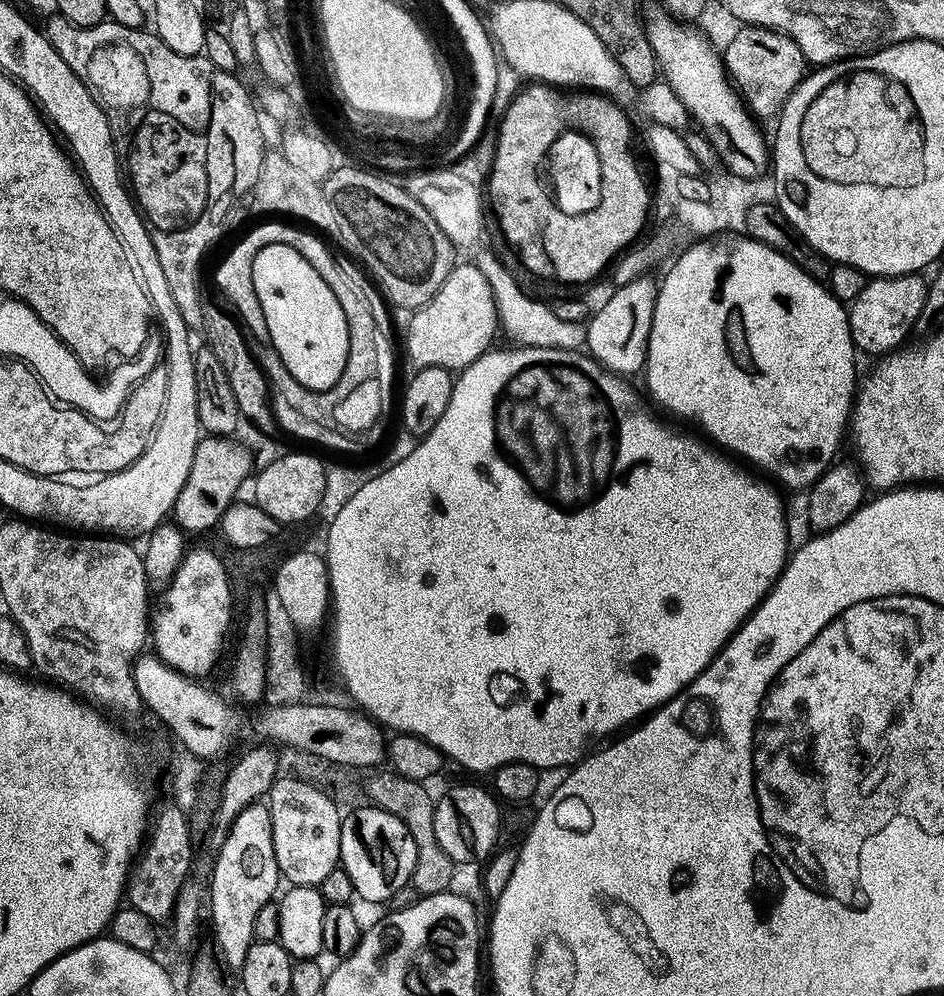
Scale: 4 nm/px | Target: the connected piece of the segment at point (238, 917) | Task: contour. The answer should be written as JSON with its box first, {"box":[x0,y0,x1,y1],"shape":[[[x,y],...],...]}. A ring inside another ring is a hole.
{"box":[210,803,281,970],"shape":[[[252,803],[234,818],[226,840],[222,842],[210,885],[212,932],[216,935],[217,948],[215,951],[219,959],[225,965],[228,963],[232,970],[238,970],[242,966],[246,950],[254,942],[254,918],[258,918],[258,910],[273,903],[281,884],[278,858],[274,858],[274,834],[267,803]]]}

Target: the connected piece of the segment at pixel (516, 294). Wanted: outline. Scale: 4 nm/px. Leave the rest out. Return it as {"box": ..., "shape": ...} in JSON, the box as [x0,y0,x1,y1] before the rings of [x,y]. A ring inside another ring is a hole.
{"box":[474,252,585,352],"shape":[[[484,252],[474,260],[480,273],[487,278],[492,287],[492,297],[496,299],[496,315],[502,332],[509,336],[509,341],[530,348],[565,348],[571,352],[585,347],[585,325],[581,322],[562,322],[551,307],[532,296],[527,296],[520,289],[512,272],[492,252]]]}

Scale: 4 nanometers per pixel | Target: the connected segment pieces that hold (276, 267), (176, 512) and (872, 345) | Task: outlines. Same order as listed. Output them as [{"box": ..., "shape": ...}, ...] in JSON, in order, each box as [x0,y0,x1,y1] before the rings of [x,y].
[{"box":[253,243,348,392],"shape":[[[272,243],[265,246],[265,248],[254,258],[253,276],[254,290],[257,291],[258,301],[262,304],[262,311],[266,318],[266,326],[269,327],[269,341],[271,347],[282,358],[286,370],[290,370],[290,374],[292,374],[302,386],[308,388],[312,392],[322,392],[326,391],[328,388],[332,388],[334,382],[338,382],[338,378],[346,366],[346,354],[348,353],[346,316],[342,312],[342,307],[338,304],[338,299],[334,296],[334,291],[330,290],[330,286],[328,286],[322,276],[318,274],[318,270],[310,264],[302,253],[290,247],[290,245]]]},{"box":[172,437,254,533],"shape":[[[201,437],[195,448],[190,474],[175,499],[172,511],[173,521],[185,533],[204,532],[212,527],[215,529],[226,509],[235,501],[235,494],[242,482],[251,477],[254,470],[252,456],[246,447],[236,442],[230,438]]]},{"box":[848,274,928,358],"shape":[[[909,274],[906,276],[878,276],[869,279],[863,285],[860,293],[850,303],[848,308],[848,325],[852,335],[852,343],[856,345],[861,353],[869,352],[875,358],[883,357],[885,354],[895,352],[905,343],[908,335],[913,335],[918,314],[922,314],[922,306],[926,302],[928,285],[925,277],[920,274]]]}]

